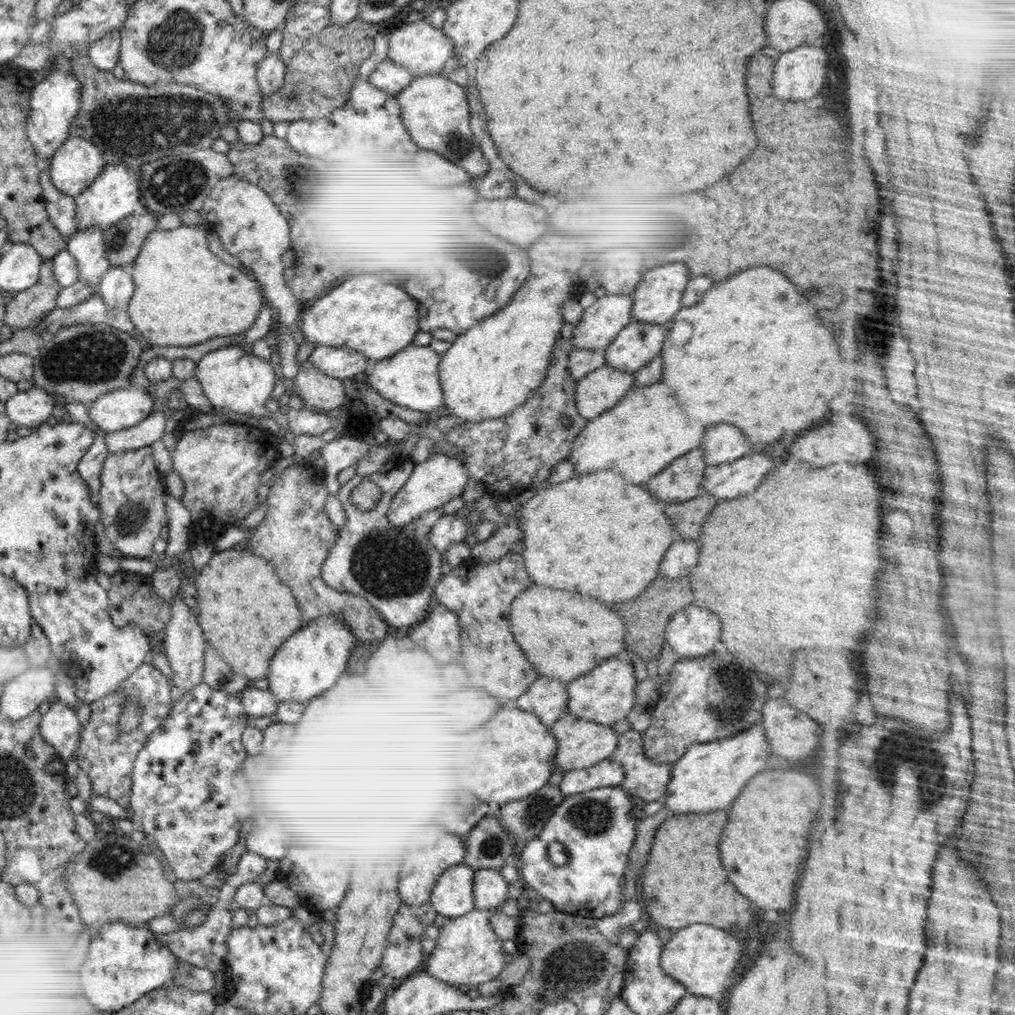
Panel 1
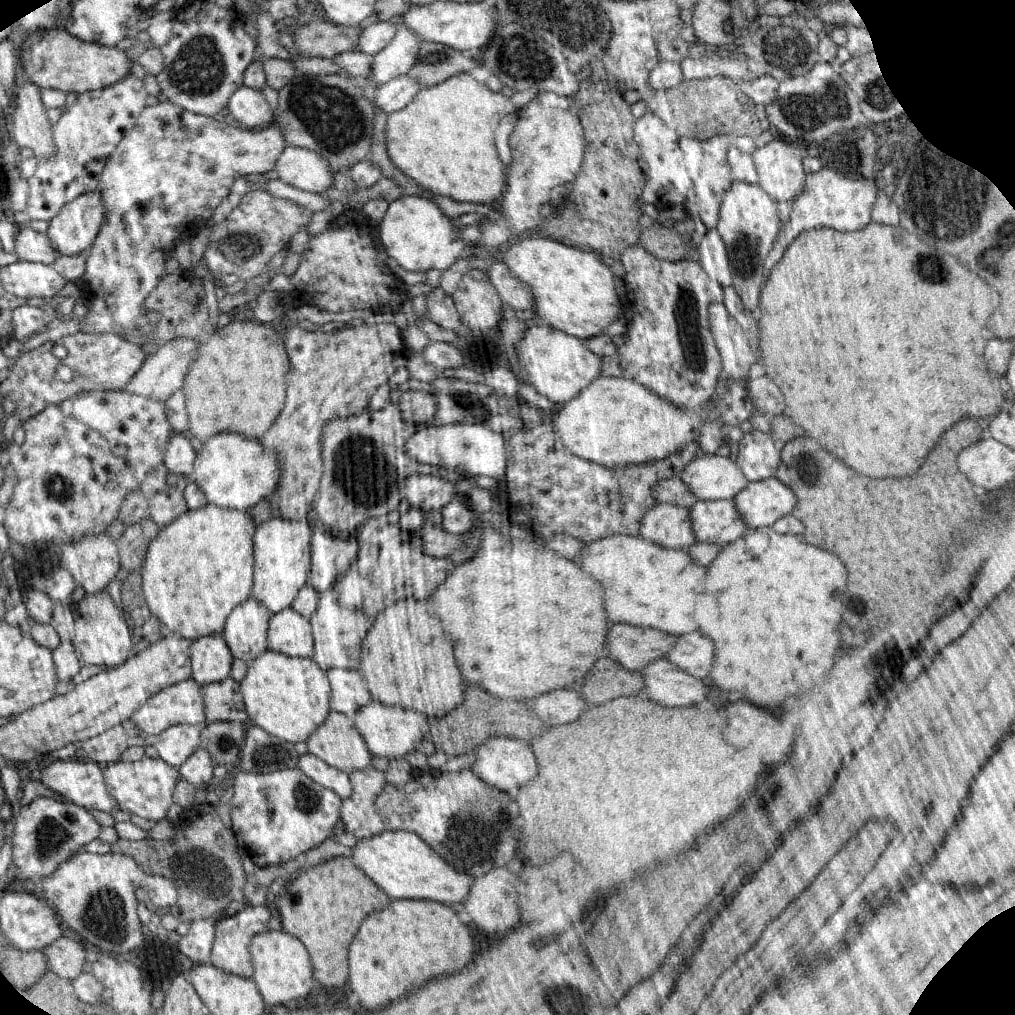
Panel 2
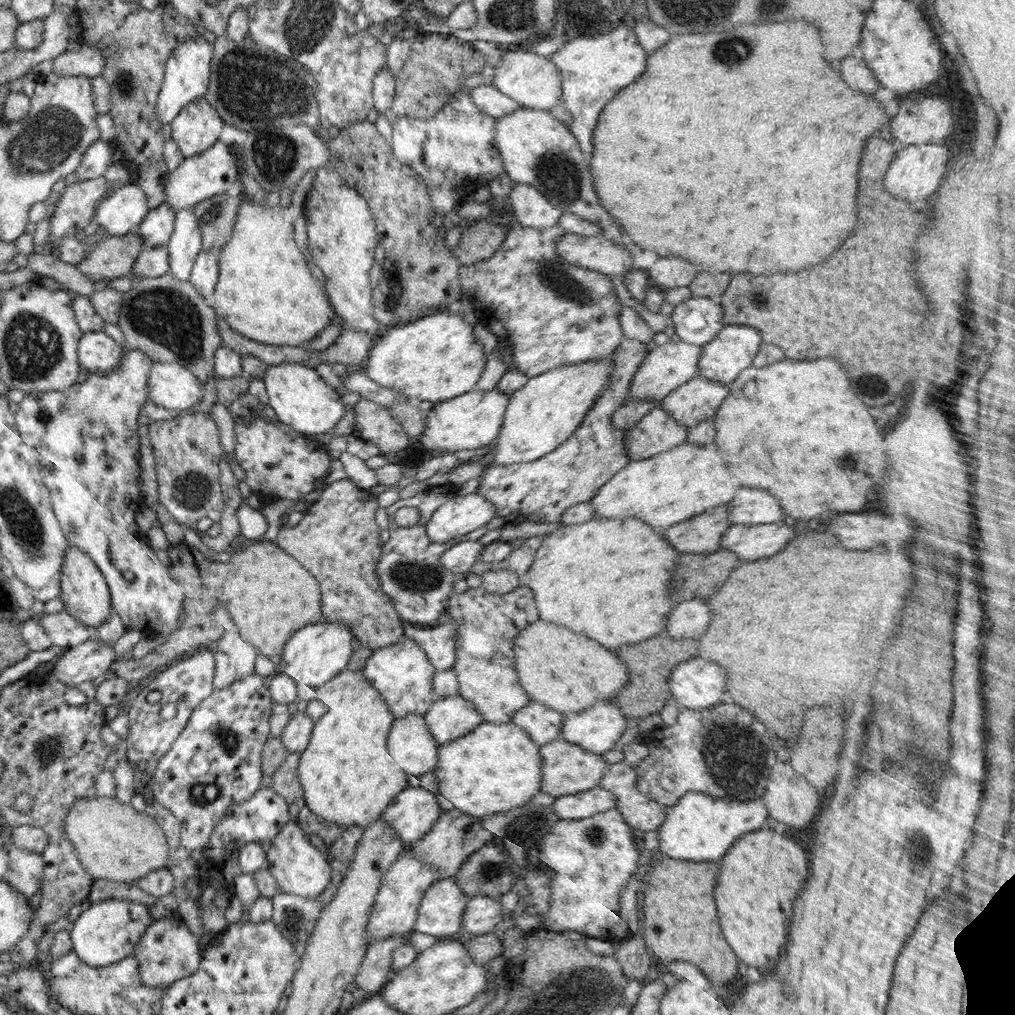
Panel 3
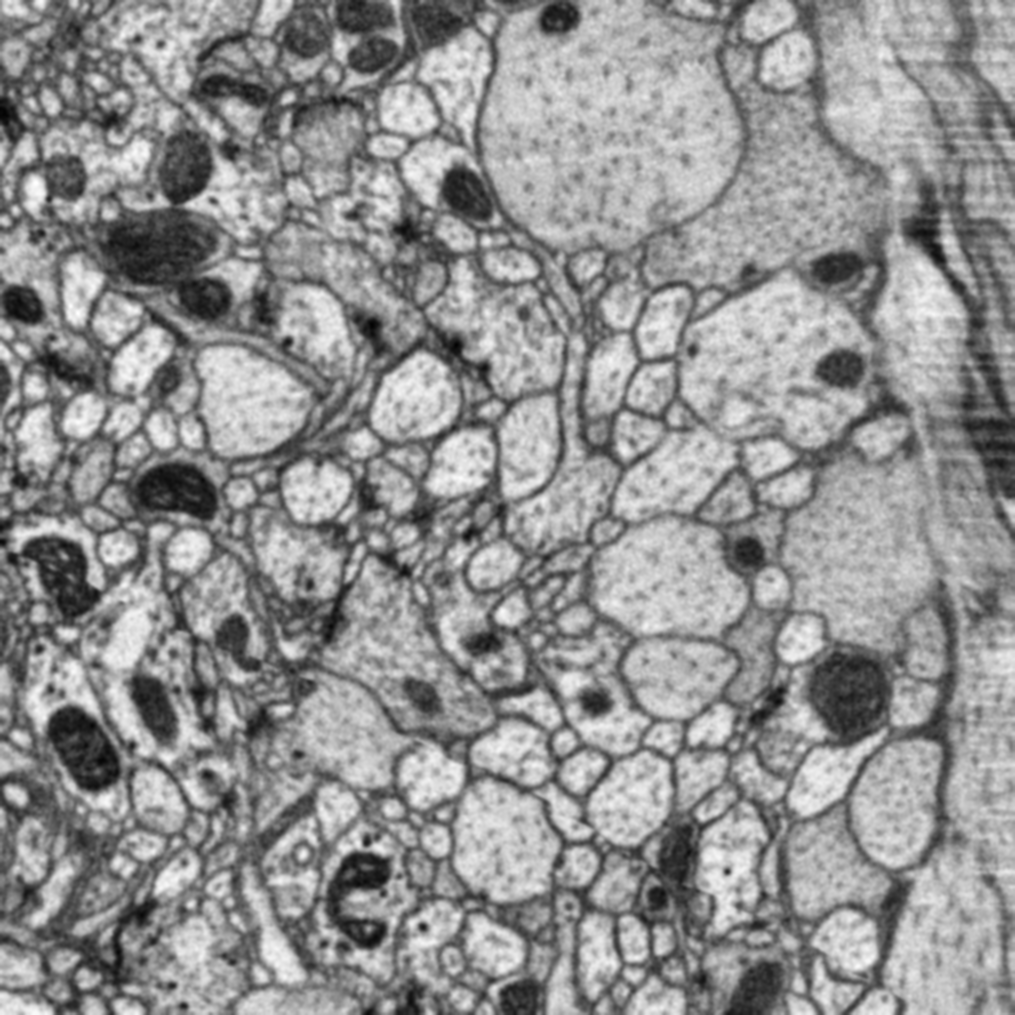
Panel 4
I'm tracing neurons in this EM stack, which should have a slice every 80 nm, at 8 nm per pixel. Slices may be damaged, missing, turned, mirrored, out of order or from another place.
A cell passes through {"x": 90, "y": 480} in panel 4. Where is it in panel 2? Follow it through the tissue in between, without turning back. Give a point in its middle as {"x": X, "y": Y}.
{"x": 323, "y": 40}

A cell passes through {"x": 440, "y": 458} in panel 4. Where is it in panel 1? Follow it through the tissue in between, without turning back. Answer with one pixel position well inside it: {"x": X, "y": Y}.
{"x": 411, "y": 379}

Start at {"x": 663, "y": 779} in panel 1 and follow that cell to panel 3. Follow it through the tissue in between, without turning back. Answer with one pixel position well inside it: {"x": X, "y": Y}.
{"x": 641, "y": 812}

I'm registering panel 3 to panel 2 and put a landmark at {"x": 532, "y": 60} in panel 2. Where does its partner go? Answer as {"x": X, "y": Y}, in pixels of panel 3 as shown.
{"x": 287, "y": 150}

